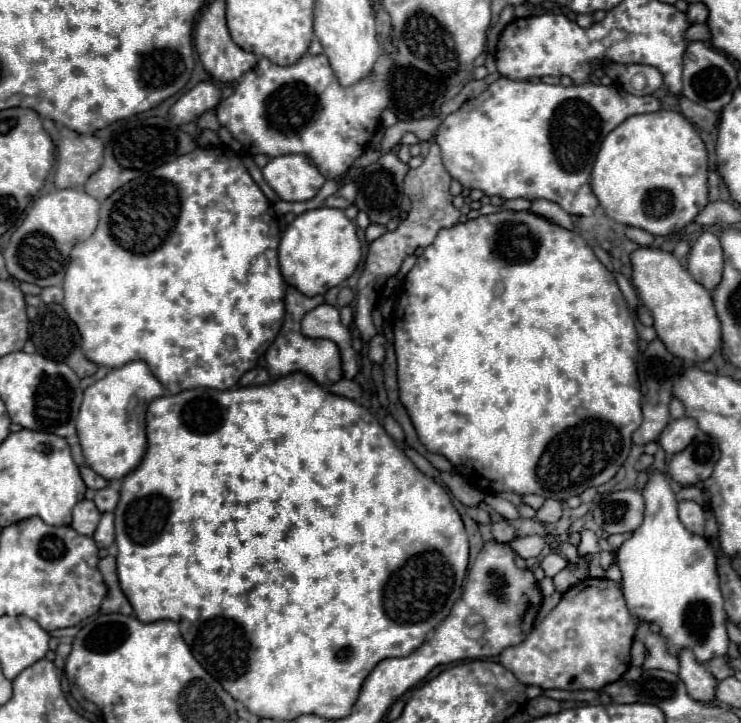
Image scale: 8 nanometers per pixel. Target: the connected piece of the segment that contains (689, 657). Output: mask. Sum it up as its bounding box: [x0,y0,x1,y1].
[680,650,718,704]

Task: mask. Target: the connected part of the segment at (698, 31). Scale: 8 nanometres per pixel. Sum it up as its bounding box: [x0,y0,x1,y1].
[684,24,710,42]

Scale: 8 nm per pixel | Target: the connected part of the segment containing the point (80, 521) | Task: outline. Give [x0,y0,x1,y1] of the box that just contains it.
[72,500,100,536]

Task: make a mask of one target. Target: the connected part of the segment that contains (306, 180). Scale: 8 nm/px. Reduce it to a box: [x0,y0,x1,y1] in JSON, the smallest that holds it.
[262,154,326,202]

